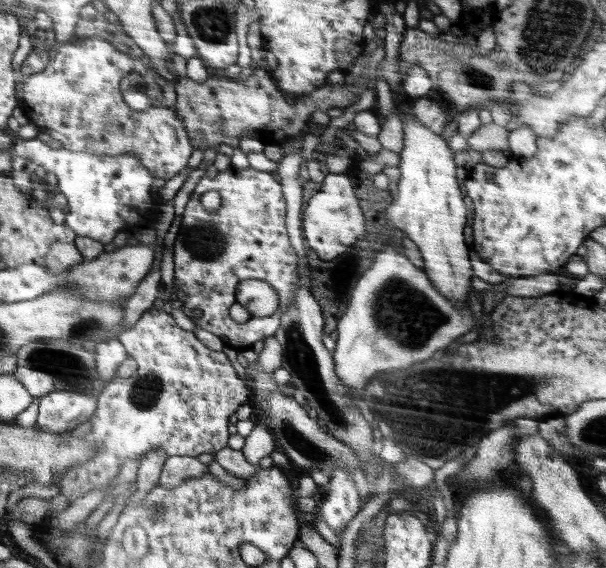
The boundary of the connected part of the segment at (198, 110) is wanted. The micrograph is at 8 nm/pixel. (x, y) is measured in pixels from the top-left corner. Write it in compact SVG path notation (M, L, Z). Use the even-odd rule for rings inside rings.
M378 66L376 72L373 74L373 79L369 76L362 76L362 78L353 84L353 86L343 85L327 85L322 88L317 88L314 92L296 98L292 104L287 103L283 92L277 87L276 83L271 77L270 70L267 68L260 69L259 67L253 71L253 74L247 80L231 81L231 79L209 79L203 83L197 83L187 76L180 78L176 83L176 105L178 118L185 122L186 132L190 136L190 141L194 144L195 149L204 151L213 147L217 150L230 150L239 147L239 141L243 135L259 139L263 145L278 145L282 146L287 137L295 137L298 133L304 132L308 125L309 118L314 111L327 111L329 108L340 106L346 107L351 103L355 103L355 96L363 93L365 89L372 88L375 90L376 82L379 77L383 77L382 70Z

